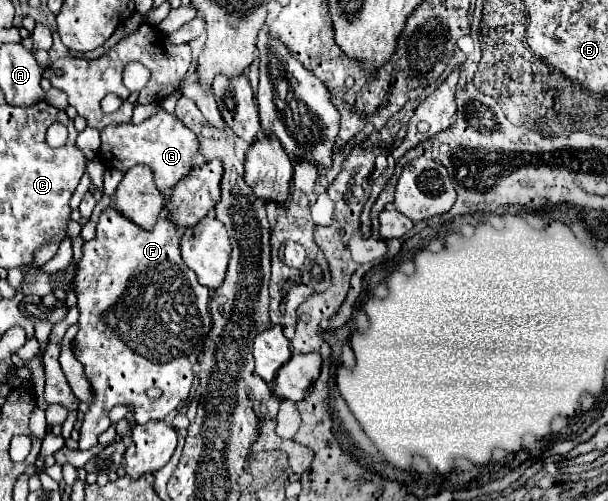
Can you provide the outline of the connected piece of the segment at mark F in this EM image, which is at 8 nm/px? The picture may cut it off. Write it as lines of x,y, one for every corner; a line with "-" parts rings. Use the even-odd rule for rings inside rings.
109,206
99,216
95,238
83,246
83,258
75,276
79,330
73,338
73,354
85,368
87,380
93,388
93,402
83,418
79,440
81,450
97,444
97,436
107,430
107,414
113,406
131,404
135,408
137,424
147,424
163,420
189,396
193,382
191,366
203,350
211,318
207,316
209,290
197,282
193,270
183,262
179,250
181,236
181,226
167,216
159,218
153,230
146,231
125,218
117,208
-
149,388
159,388
161,396
149,398

